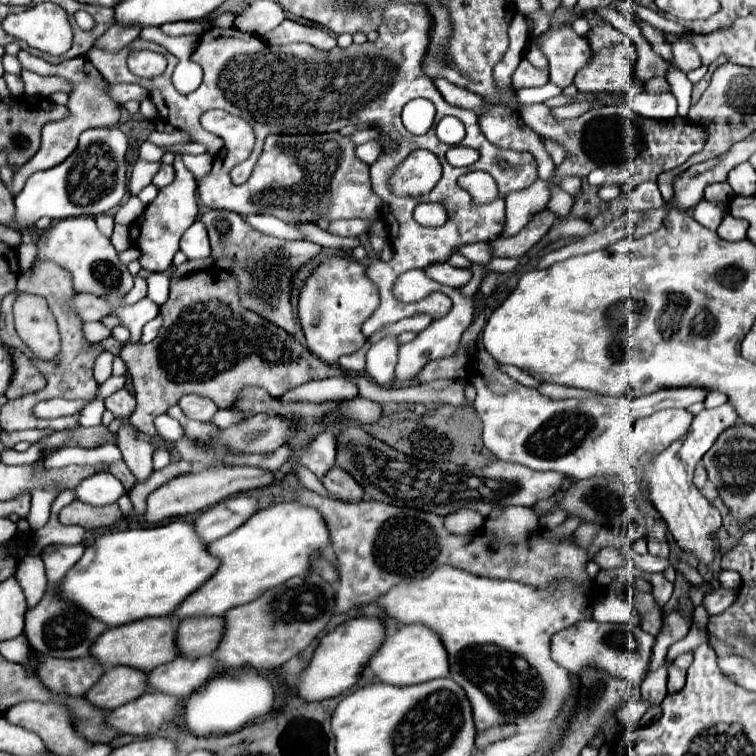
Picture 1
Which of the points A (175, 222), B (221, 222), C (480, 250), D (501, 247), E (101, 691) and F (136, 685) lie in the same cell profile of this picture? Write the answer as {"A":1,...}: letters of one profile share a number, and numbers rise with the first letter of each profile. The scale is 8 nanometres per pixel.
{"A":1,"B":2,"C":3,"D":4,"E":5,"F":5}

